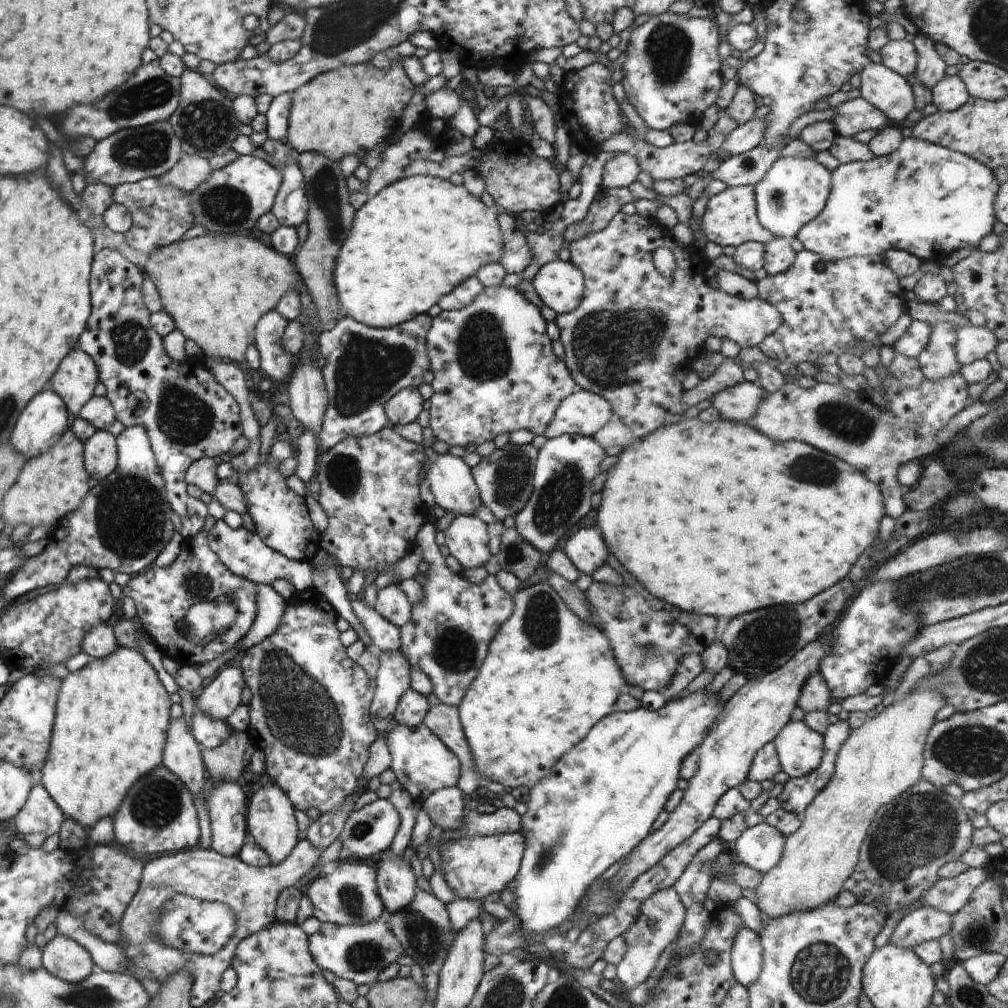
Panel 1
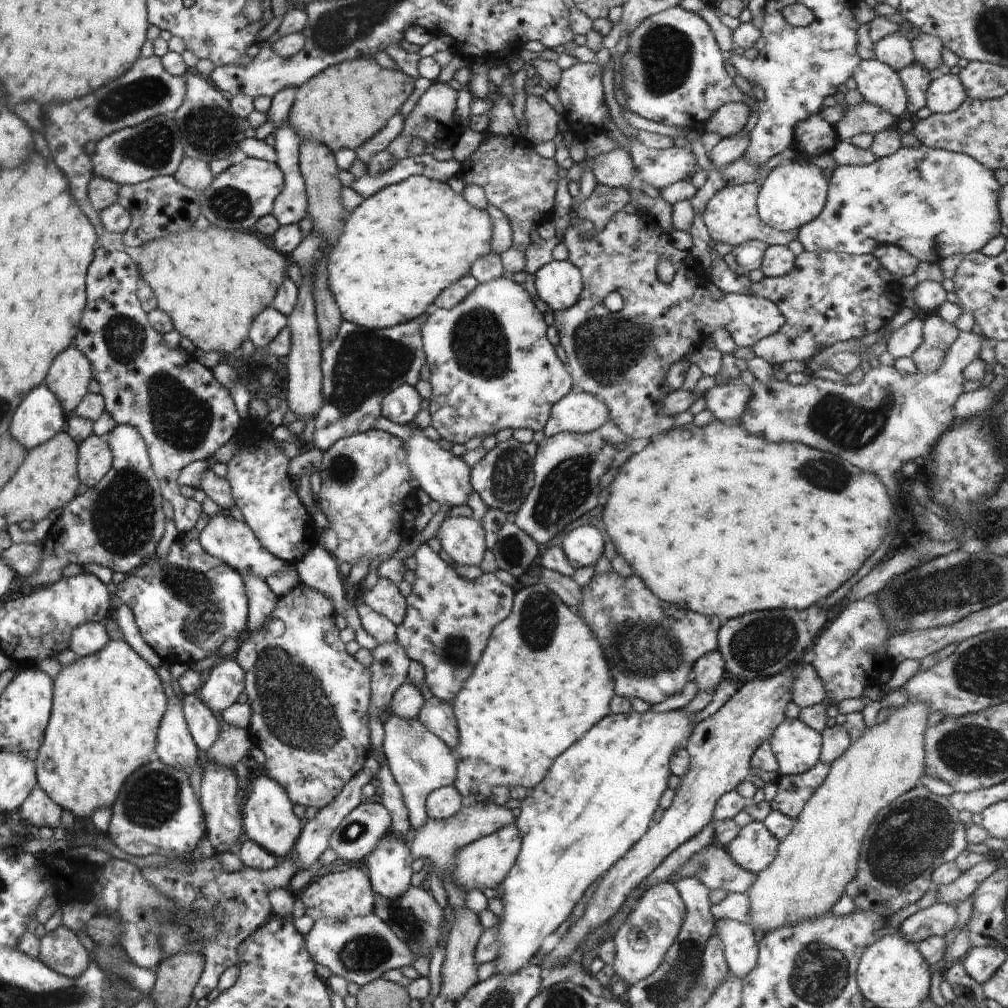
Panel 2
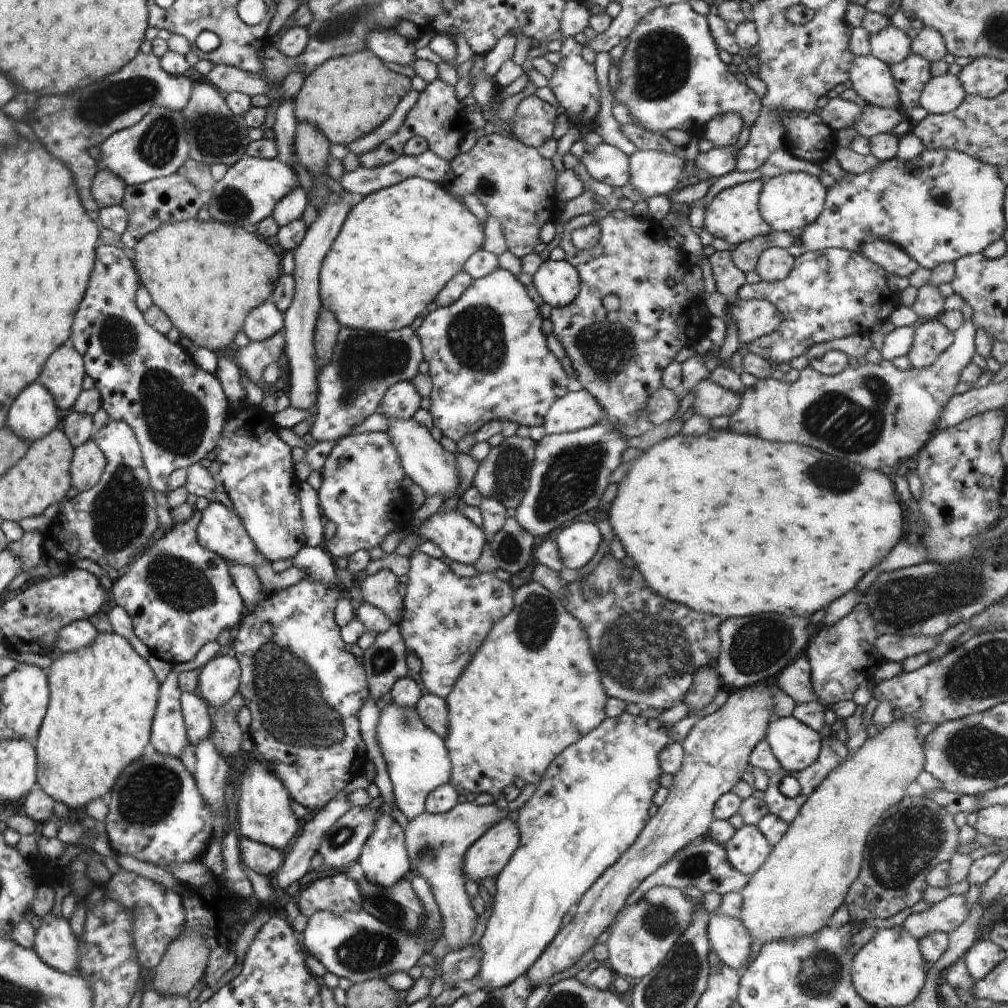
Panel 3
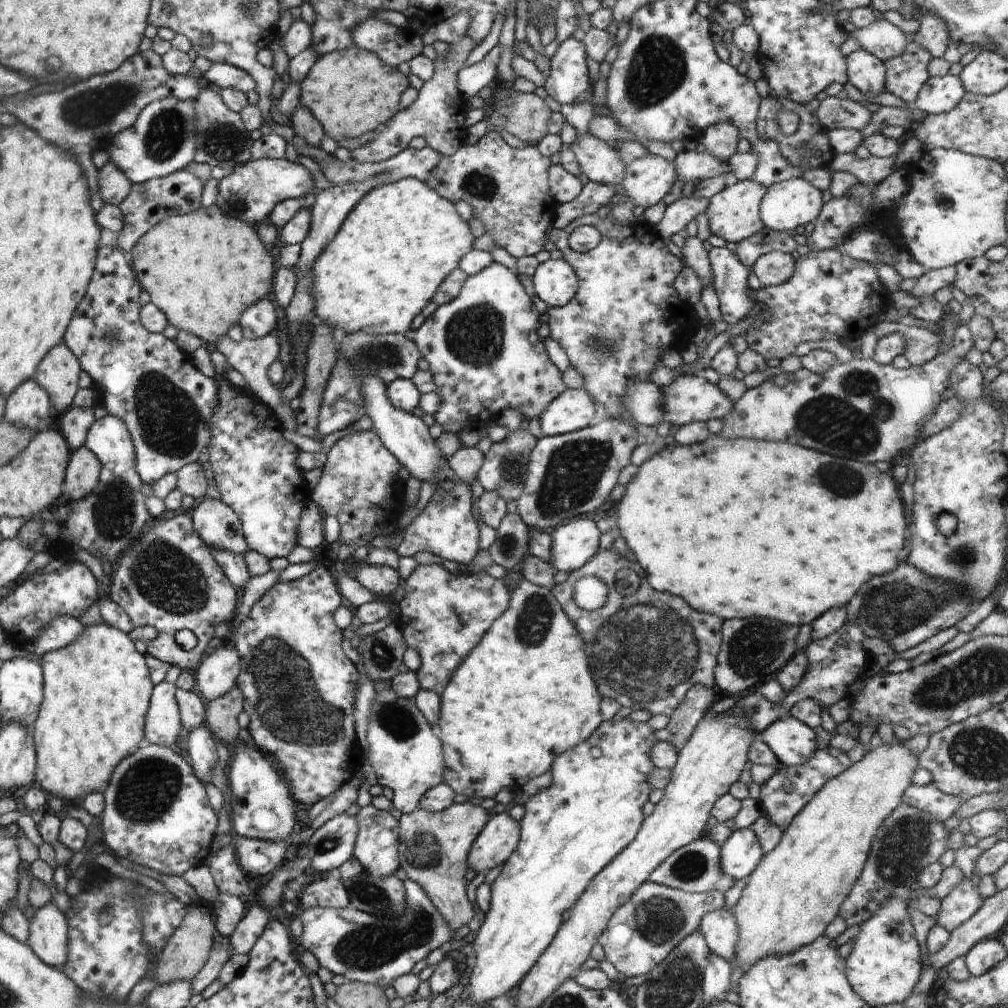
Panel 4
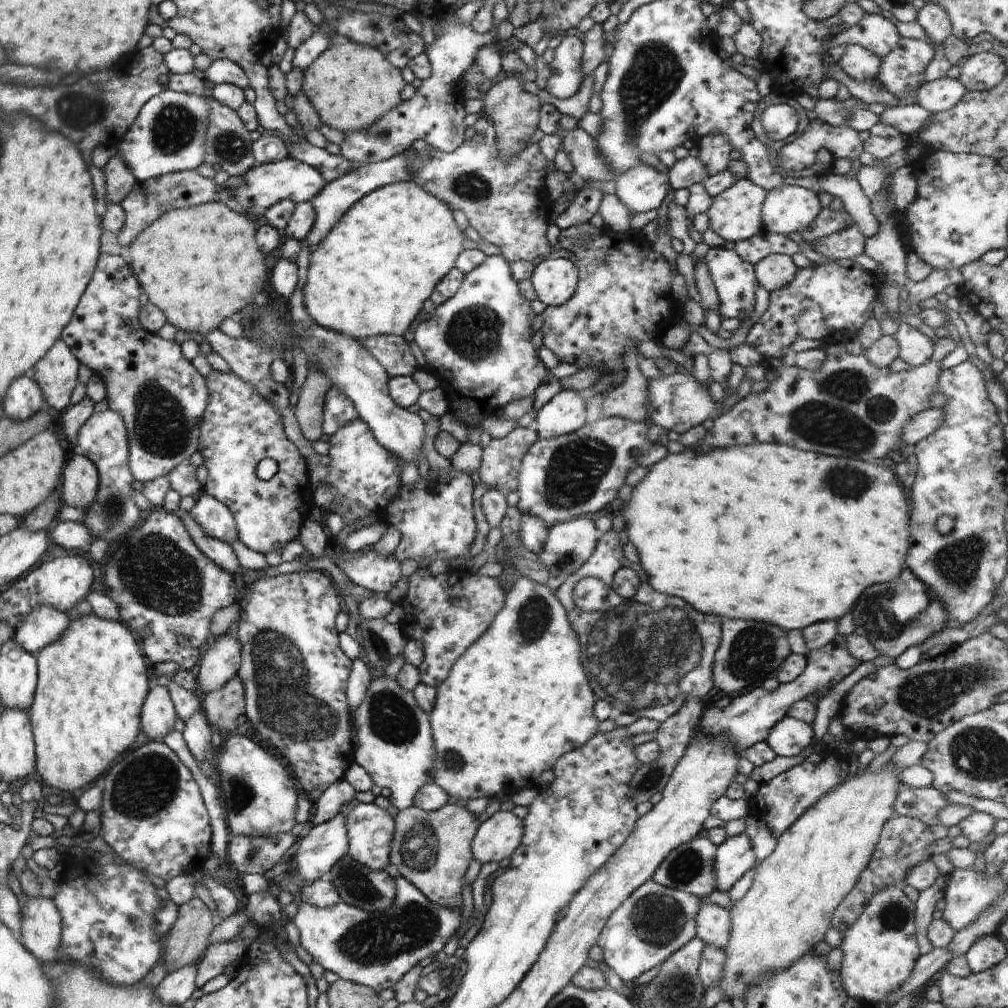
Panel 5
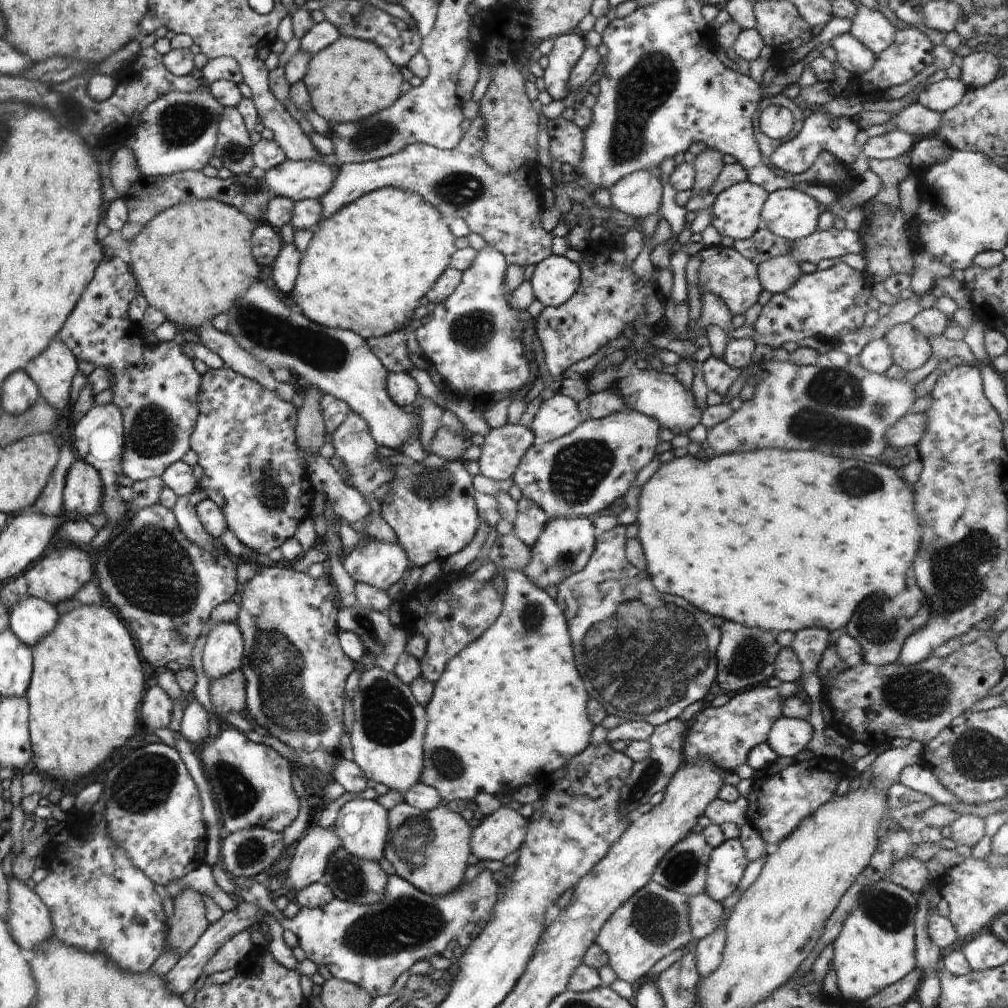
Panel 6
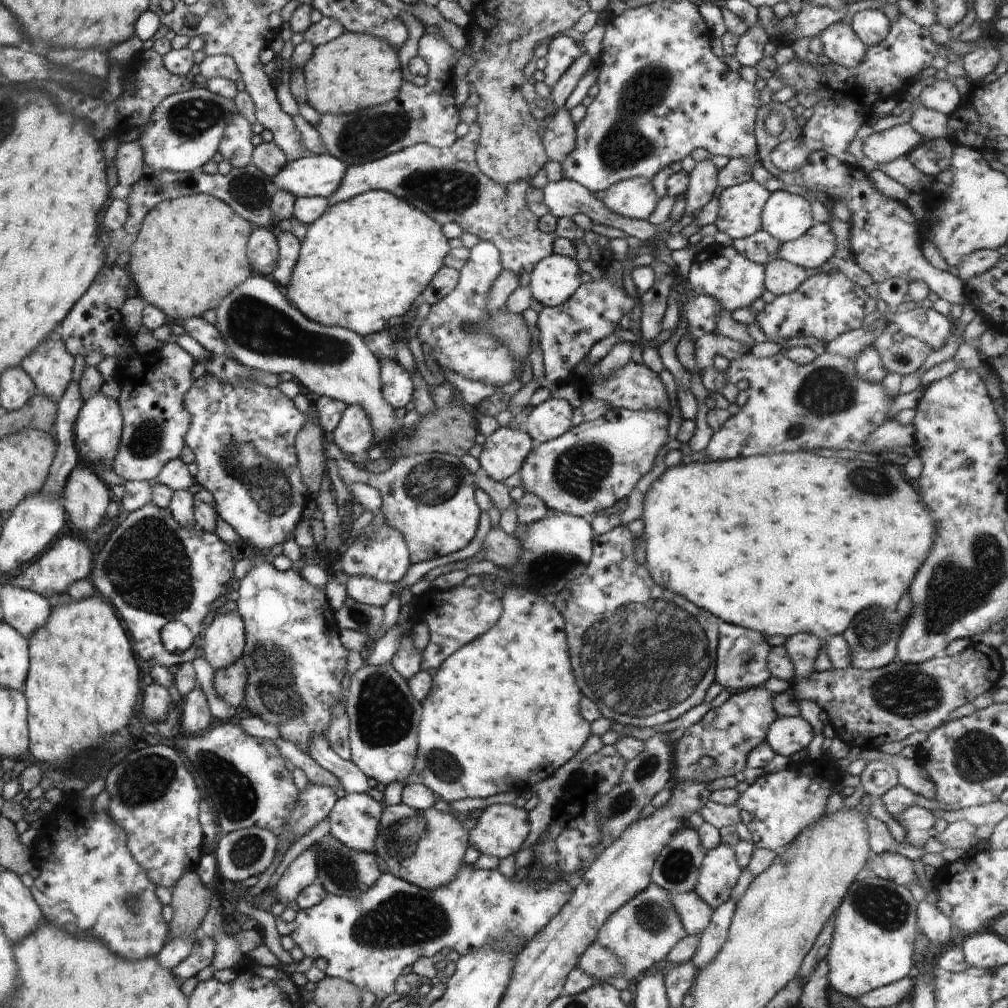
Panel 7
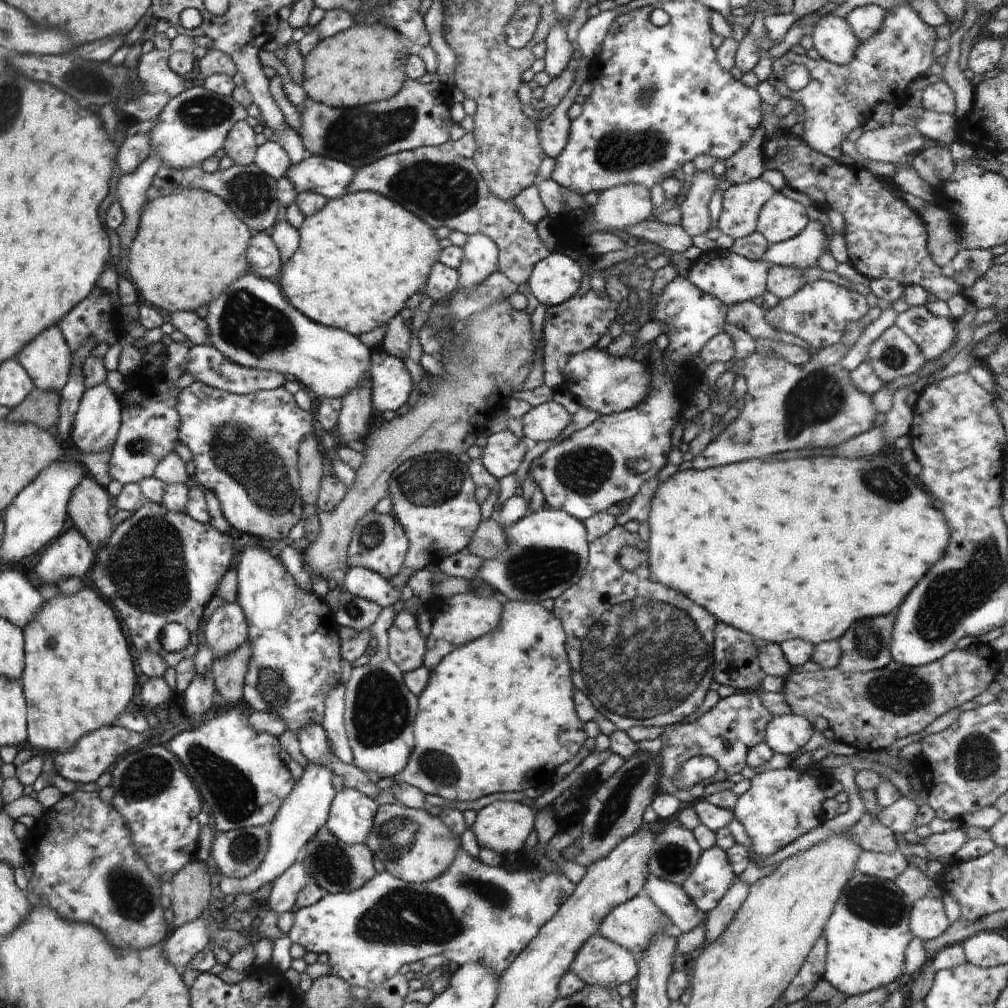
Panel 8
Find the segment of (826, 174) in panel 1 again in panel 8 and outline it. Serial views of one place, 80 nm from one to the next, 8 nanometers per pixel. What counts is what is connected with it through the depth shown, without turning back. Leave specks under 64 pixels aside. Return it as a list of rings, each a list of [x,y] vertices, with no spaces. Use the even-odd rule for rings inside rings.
[[[776,191],[761,208],[756,231],[761,232],[768,242],[779,243],[800,234],[808,223],[804,203]]]

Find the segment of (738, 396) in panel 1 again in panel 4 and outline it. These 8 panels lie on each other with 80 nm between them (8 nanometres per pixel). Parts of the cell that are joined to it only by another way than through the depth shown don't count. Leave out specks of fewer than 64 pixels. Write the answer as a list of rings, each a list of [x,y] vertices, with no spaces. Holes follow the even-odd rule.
[[[681,374],[671,385],[662,388],[662,390],[663,407],[665,408],[664,421],[670,421],[671,425],[682,426],[695,420],[706,422],[711,418],[723,419],[730,414],[735,405],[718,385],[710,383],[704,375]]]

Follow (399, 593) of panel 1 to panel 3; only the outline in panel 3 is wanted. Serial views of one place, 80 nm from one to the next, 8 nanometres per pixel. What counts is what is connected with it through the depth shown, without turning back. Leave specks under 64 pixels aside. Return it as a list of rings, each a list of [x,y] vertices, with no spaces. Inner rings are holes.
[[[381,569],[358,583],[362,602],[379,608],[393,622],[400,624],[403,615],[403,598],[400,597],[398,577],[388,569]]]

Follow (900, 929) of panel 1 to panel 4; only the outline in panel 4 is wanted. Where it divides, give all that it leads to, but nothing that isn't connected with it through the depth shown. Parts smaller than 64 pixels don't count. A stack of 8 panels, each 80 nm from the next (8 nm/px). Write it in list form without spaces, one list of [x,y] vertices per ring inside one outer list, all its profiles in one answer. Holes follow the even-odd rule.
[[[964,878],[948,896],[941,899],[940,910],[935,915],[935,924],[951,933],[970,919],[982,903],[978,889]]]

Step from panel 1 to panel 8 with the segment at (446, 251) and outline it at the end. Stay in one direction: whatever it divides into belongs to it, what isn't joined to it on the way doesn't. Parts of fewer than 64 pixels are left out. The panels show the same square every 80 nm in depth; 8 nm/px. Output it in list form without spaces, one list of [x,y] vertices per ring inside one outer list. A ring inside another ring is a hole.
[[[366,191],[346,193],[336,199],[329,199],[320,212],[309,217],[304,217],[304,222],[298,232],[298,250],[292,255],[292,258],[290,258],[288,262],[282,265],[278,276],[283,295],[296,310],[299,310],[310,320],[329,327],[347,330],[351,335],[356,335],[357,337],[379,326],[384,327],[391,318],[400,314],[400,311],[406,306],[406,301],[413,294],[418,293],[418,290],[427,283],[430,271],[432,271],[433,266],[439,262],[438,255],[441,254],[442,250],[440,248],[440,239],[438,239],[438,236],[434,233],[435,229],[429,224],[426,224],[426,221],[417,217],[401,204],[394,202],[390,197]]]

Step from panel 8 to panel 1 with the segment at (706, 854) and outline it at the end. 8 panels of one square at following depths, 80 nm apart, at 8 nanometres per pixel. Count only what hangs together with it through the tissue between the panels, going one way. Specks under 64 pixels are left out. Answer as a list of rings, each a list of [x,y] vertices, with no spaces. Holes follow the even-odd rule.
[[[763,822],[746,827],[729,851],[738,863],[764,874],[780,862],[785,838],[777,828]]]

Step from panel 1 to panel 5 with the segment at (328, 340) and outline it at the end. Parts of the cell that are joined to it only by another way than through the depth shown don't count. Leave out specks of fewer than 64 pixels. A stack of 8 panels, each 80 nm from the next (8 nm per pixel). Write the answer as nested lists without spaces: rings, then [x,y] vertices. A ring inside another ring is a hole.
[[[378,335],[356,339],[376,359],[390,377],[411,377],[418,369],[408,347],[409,336]],[[332,387],[326,393],[322,423],[323,436],[326,439],[350,421],[358,418],[359,414],[353,402],[342,391],[339,391],[338,387]]]

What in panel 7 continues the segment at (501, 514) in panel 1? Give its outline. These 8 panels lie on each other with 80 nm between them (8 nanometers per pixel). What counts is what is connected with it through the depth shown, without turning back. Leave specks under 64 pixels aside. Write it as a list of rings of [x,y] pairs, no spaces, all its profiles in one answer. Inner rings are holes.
[[[499,427],[496,431],[486,437],[482,452],[479,456],[481,469],[495,481],[503,482],[515,472],[519,472],[524,459],[532,451],[532,439],[530,435],[520,429],[510,427]]]

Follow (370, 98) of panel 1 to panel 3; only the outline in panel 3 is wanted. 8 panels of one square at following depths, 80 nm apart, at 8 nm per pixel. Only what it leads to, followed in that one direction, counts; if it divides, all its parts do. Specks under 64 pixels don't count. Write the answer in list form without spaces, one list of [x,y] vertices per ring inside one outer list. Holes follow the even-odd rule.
[[[370,49],[334,57],[315,68],[303,80],[302,88],[293,100],[294,114],[300,123],[308,123],[321,130],[330,144],[346,146],[372,132],[388,119],[402,97],[412,90],[410,81],[411,78],[388,69]]]

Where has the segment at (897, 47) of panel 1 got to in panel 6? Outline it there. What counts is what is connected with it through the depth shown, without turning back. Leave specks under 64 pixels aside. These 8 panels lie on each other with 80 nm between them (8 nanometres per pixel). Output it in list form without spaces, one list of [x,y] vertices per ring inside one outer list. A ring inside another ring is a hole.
[[[869,3],[857,6],[849,33],[875,55],[893,43],[896,28],[884,15]]]

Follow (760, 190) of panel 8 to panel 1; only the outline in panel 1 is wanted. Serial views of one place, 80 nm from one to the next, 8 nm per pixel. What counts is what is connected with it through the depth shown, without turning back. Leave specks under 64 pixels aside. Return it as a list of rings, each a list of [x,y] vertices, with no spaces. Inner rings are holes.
[[[750,185],[727,187],[724,191],[711,196],[701,219],[701,230],[707,241],[716,242],[722,247],[739,247],[748,241],[756,241],[765,245],[770,239],[773,239],[774,234],[760,224],[755,204],[754,187]]]

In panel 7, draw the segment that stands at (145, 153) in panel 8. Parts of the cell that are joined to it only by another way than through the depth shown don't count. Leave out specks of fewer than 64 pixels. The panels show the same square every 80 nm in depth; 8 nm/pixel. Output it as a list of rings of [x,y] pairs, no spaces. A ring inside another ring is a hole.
[[[121,142],[115,156],[116,174],[119,184],[122,186],[132,186],[138,179],[146,174],[143,150],[140,143]]]

